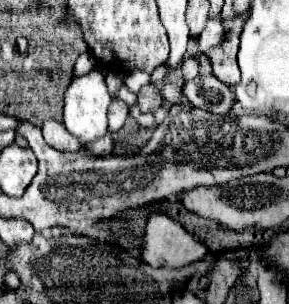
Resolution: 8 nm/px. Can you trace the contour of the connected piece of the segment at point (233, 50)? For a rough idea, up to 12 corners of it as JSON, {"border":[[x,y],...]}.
{"border":[[244,18],[232,20],[228,42],[206,52],[214,76],[226,86],[240,82],[236,62]]}

